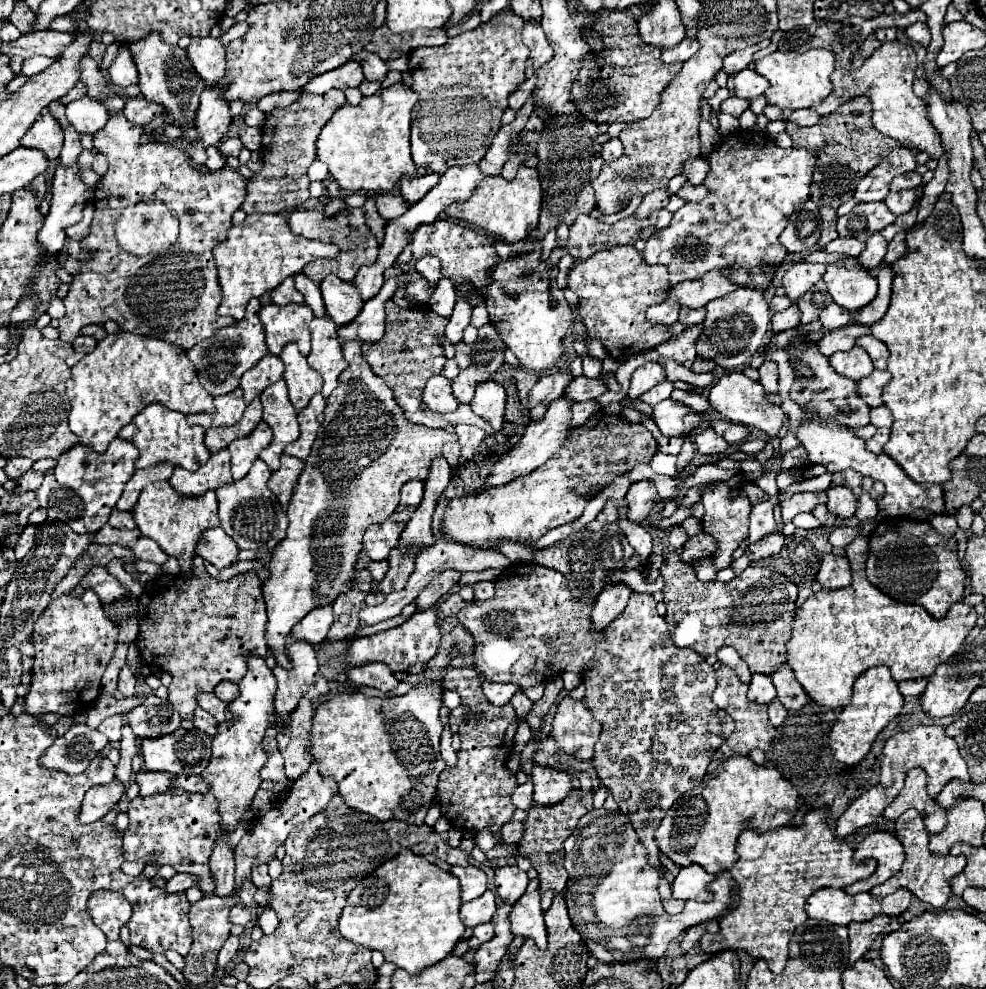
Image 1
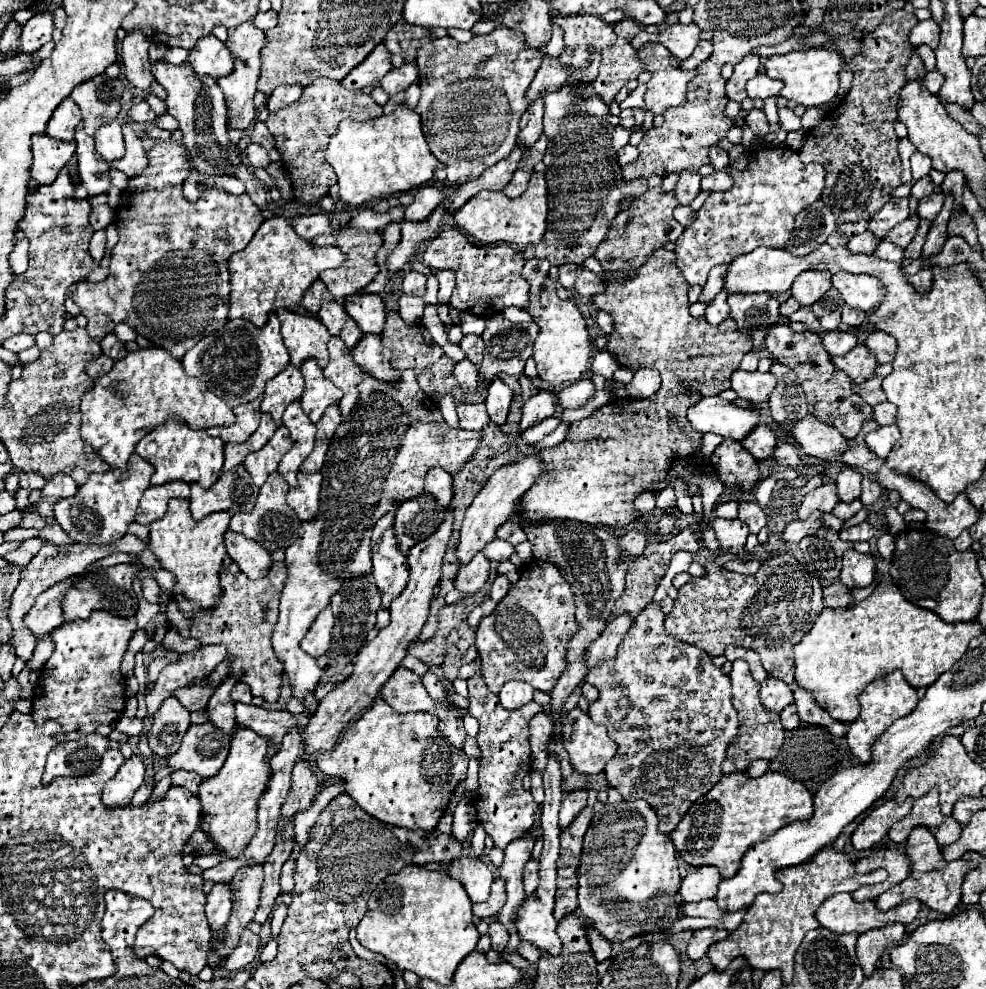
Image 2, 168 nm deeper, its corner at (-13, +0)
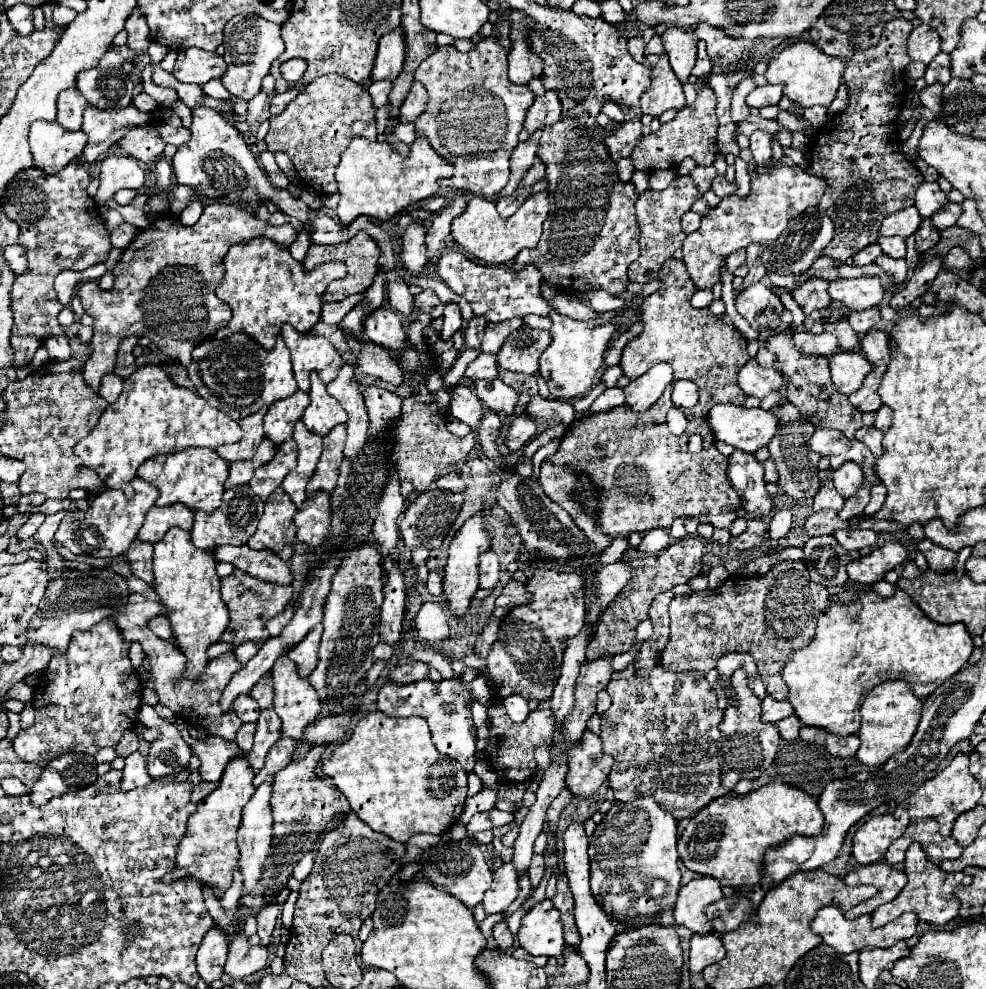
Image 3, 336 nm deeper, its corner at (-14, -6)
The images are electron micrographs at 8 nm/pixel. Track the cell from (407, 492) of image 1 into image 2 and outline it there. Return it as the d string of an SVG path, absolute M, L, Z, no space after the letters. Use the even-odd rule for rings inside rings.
M431 468L431 472L427 472L425 476L425 488L427 494L431 494L435 498L435 502L439 506L449 506L451 498L453 498L453 478L451 474L447 474L441 468Z

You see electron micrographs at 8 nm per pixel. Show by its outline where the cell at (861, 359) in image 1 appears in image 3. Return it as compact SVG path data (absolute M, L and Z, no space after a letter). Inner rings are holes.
M848 350L848 352L836 352L830 356L832 384L836 386L836 390L840 390L846 396L856 392L862 386L870 370L872 370L872 364L860 352Z

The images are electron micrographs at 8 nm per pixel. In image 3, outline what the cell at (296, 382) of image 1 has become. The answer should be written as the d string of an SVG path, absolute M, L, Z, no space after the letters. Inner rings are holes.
M310 374L310 406L304 412L302 422L306 428L318 436L326 436L334 426L346 424L346 414L340 402L326 392L326 386L320 382L318 374Z

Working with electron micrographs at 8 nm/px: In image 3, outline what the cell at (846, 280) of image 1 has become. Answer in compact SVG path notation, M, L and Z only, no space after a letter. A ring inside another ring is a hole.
M860 276L830 282L830 296L846 304L850 310L878 306L884 300L884 288L878 276Z

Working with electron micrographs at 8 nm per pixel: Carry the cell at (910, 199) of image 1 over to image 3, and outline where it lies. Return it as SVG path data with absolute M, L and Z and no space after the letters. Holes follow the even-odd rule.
M948 202L948 206L944 210L938 210L934 216L932 216L932 222L938 230L946 230L950 226L956 224L956 220L960 218L962 214L962 206L960 204L954 204L954 202Z

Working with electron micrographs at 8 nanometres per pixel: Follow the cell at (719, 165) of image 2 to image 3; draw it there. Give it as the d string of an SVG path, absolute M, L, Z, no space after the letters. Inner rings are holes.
M700 22L696 26L690 28L698 40L704 40L708 46L708 58L712 62L712 76L708 78L710 88L714 90L716 98L718 98L718 106L716 106L716 114L718 114L718 144L720 144L720 154L734 154L735 157L740 156L740 146L734 142L732 132L736 130L736 124L730 120L730 98L732 98L732 90L736 88L736 84L744 78L748 78L754 72L754 66L758 64L758 60L766 58L772 54L774 48L778 48L784 40L782 38L756 38L756 40L744 40L744 38L734 38L730 34L726 34L720 26L710 26L706 22Z

